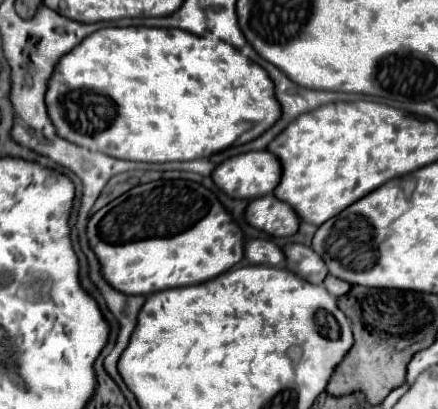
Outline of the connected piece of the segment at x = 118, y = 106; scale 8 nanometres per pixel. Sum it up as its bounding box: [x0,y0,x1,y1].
[46,26,280,162]

